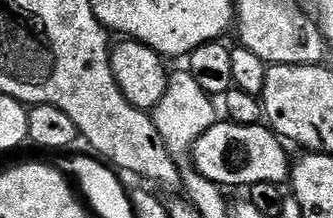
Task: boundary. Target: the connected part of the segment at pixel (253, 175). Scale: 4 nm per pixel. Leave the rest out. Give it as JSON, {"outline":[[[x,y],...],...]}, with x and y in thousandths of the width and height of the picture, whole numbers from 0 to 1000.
{"outline":[[[658,546],[580,665],[571,734],[607,812],[682,872],[769,839],[847,849],[877,794],[877,720],[859,706],[856,674],[850,633],[796,569],[712,573],[706,555]]]}

